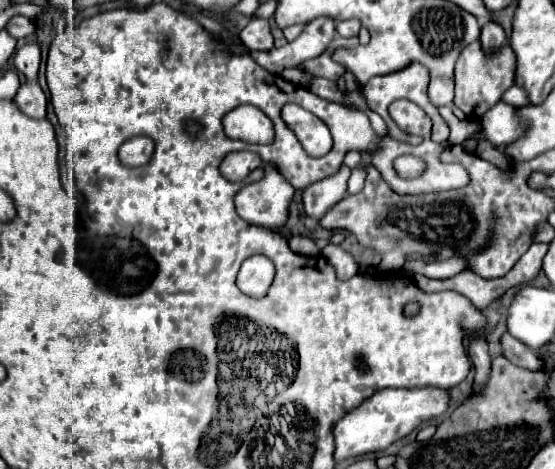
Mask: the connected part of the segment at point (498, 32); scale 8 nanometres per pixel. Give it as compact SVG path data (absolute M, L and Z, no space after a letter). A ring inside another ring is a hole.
M488 20L488 22L482 24L482 30L480 30L480 42L482 42L482 46L484 46L486 52L492 52L492 50L500 48L500 46L504 44L504 38L506 38L504 28L502 28L498 22Z

